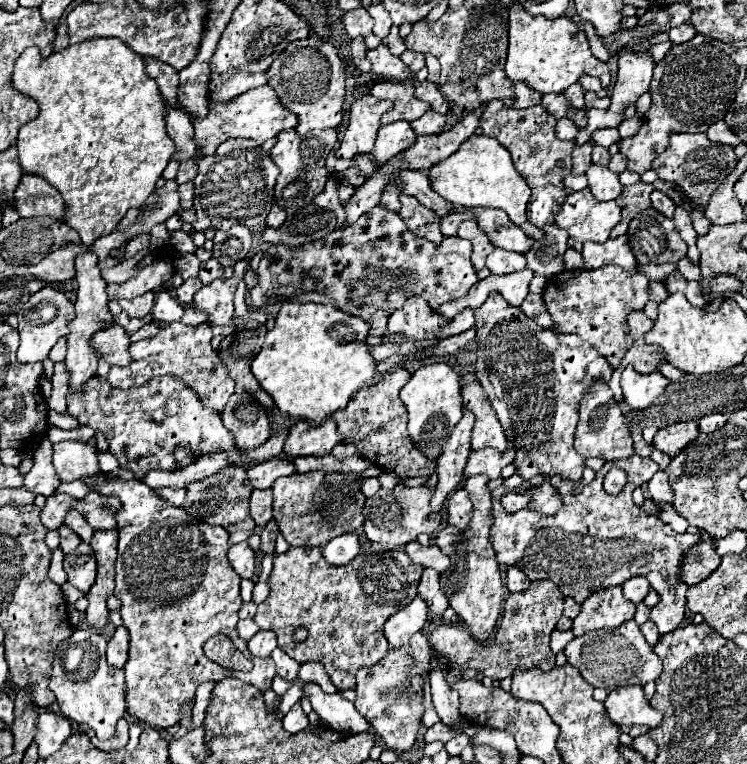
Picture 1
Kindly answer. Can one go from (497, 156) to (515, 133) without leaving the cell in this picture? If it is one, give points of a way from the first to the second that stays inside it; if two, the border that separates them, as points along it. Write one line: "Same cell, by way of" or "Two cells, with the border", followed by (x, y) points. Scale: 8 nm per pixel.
Two cells, with the border (483, 135), (496, 139), (505, 149), (509, 150), (517, 173), (531, 188), (531, 196), (527, 199), (526, 204), (526, 214), (529, 221), (535, 227)

